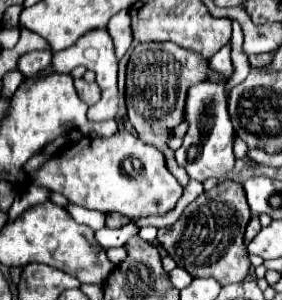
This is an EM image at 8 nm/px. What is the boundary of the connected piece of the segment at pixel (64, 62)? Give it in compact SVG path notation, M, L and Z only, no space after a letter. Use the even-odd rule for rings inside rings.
M93 29L93 33L85 33L85 37L81 37L81 41L77 41L73 47L53 53L51 63L57 73L71 73L73 67L77 67L77 65L83 65L83 67L95 71L97 85L101 87L101 99L99 99L99 103L89 107L87 119L89 121L115 119L115 115L117 115L117 59L115 59L113 41L111 41L111 35L107 29Z

